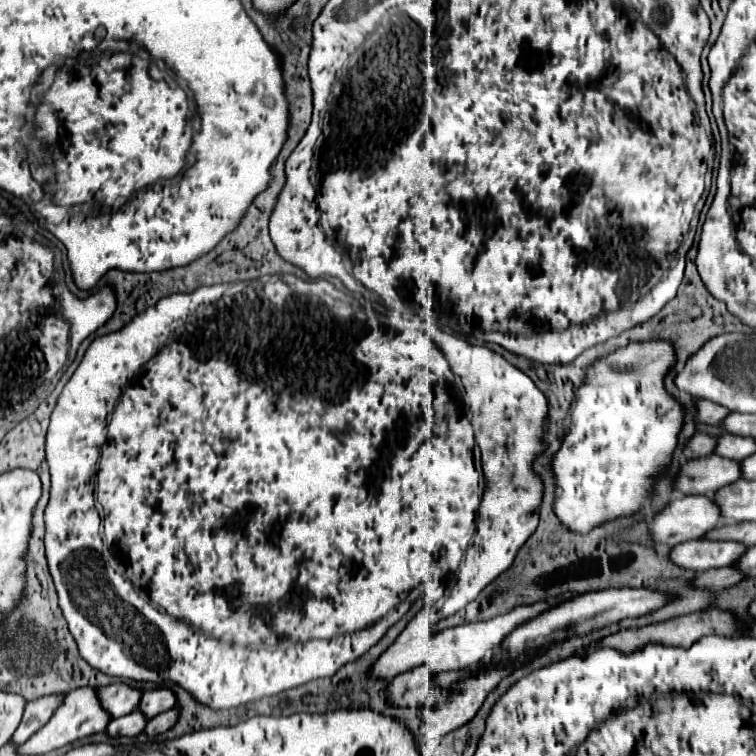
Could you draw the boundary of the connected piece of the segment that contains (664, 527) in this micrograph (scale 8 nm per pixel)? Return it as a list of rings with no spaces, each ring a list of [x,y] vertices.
[[[686,495],[674,499],[660,515],[656,515],[652,527],[660,545],[676,547],[684,541],[704,537],[718,527],[720,519],[720,507],[710,495]]]

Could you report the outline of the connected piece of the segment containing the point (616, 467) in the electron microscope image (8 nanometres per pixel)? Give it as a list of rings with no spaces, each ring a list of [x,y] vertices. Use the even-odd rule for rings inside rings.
[[[650,339],[632,341],[626,347],[614,349],[586,369],[582,385],[574,389],[570,425],[550,463],[556,487],[560,489],[554,501],[554,513],[564,529],[586,535],[608,521],[632,517],[648,505],[658,477],[666,475],[670,469],[674,449],[678,447],[678,435],[684,427],[684,405],[664,387],[664,377],[672,367],[676,367],[676,347],[664,339]],[[632,429],[664,429],[664,457],[660,457],[660,453],[648,453],[648,449],[636,449],[636,445],[632,445]]]

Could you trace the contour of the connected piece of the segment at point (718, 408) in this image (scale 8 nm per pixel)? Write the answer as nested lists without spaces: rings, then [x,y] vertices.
[[[696,401],[698,405],[698,421],[708,423],[708,425],[722,425],[724,417],[728,417],[728,409],[724,409],[722,405],[716,405],[712,401]]]

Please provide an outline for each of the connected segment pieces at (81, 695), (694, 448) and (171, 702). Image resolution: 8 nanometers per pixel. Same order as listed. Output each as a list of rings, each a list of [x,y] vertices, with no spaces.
[[[96,687],[74,689],[72,693],[66,695],[62,707],[52,715],[52,719],[32,739],[28,739],[24,745],[20,745],[20,753],[22,755],[44,755],[52,749],[64,747],[66,743],[72,743],[72,741],[78,741],[92,733],[104,731],[110,721],[112,721],[112,717],[108,717],[108,713],[104,713],[104,707],[100,707],[100,701],[96,701]]]
[[[698,433],[690,445],[686,447],[686,457],[690,459],[700,459],[700,457],[708,457],[708,455],[714,455],[714,449],[716,449],[716,437],[710,437],[708,433]]]
[[[158,687],[158,689],[152,689],[152,691],[146,691],[138,709],[146,713],[148,719],[156,717],[158,713],[164,713],[168,709],[172,709],[176,705],[176,695],[172,689],[168,687]]]

